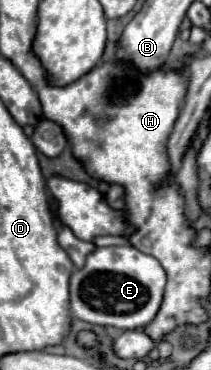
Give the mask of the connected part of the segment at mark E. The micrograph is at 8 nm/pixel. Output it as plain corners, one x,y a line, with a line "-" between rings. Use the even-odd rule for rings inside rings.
131,245
99,247
87,257
85,267
71,275
71,313
77,319
95,325
119,329
145,327
155,319
161,307
165,281
165,269
155,257
141,253

